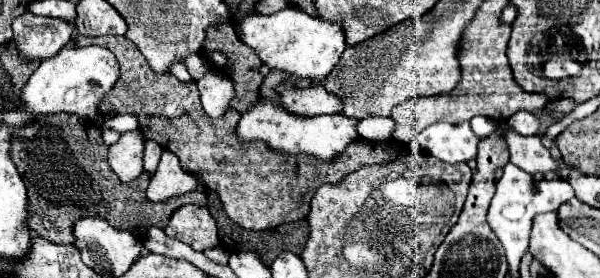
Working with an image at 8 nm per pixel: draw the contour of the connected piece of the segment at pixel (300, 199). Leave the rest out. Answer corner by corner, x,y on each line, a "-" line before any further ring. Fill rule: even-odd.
74,35
76,47
102,45
114,53
120,65
120,77
112,91
100,101
98,109
102,115
132,113
138,117
140,133
144,141
156,141
160,147
172,151
180,159
180,167
200,177
200,181
218,193
226,215
244,229
272,229
280,223
300,221
310,211
310,201
316,189
324,183
338,183
348,173
364,165
386,165
392,163
398,153
406,151
420,153
420,145
400,145
398,141
362,141
354,139
338,157
320,161
318,157
302,155
288,157
280,151
270,149
264,141
242,141
236,135
240,113
228,109
222,117
212,119
200,105
200,93
196,81
178,81
172,73
154,73
142,53
126,37
84,37

